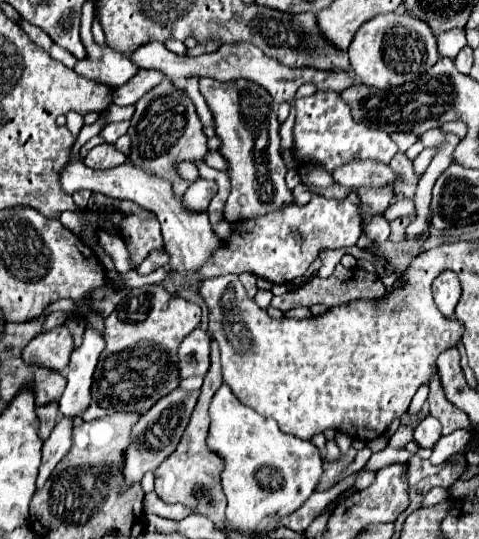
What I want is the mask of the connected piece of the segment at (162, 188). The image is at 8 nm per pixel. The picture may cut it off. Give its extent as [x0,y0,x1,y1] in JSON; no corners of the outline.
[60,163,220,281]

